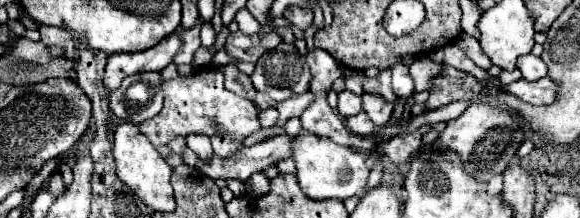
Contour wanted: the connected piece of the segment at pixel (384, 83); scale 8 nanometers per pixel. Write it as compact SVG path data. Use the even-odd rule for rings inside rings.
M390 68L382 70L380 78L374 78L374 80L364 76L364 92L368 92L368 94L380 94L388 102L394 102L396 96L394 96L394 92L390 88Z

